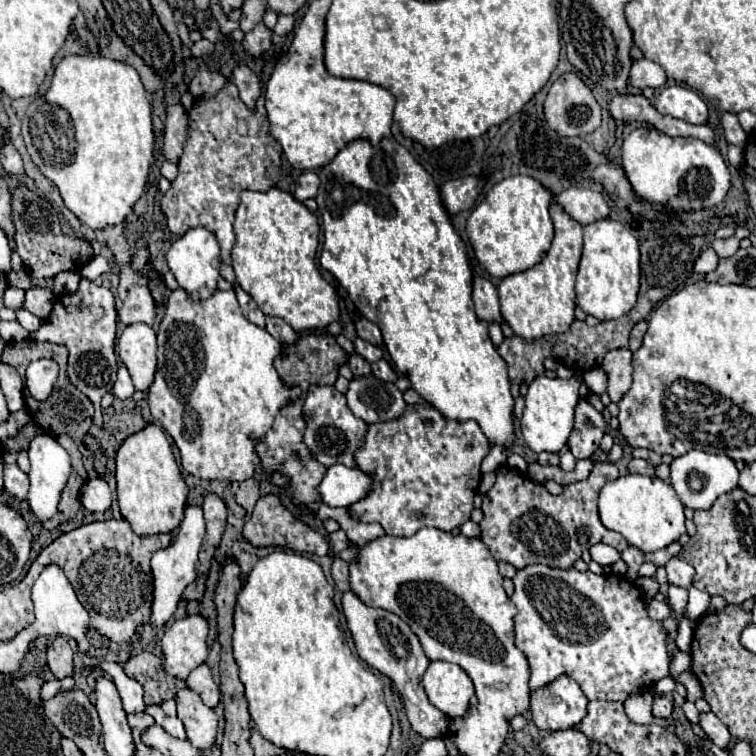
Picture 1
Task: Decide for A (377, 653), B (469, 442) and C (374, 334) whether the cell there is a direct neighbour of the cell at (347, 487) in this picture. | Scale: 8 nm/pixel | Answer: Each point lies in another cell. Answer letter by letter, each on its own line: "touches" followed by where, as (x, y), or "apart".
A: apart
B: touches (367, 490)
C: apart

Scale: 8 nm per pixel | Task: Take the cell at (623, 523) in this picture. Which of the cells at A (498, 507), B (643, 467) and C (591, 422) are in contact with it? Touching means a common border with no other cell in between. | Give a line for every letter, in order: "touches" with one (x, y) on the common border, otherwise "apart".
A: touches (599, 516)
B: touches (641, 474)
C: apart

